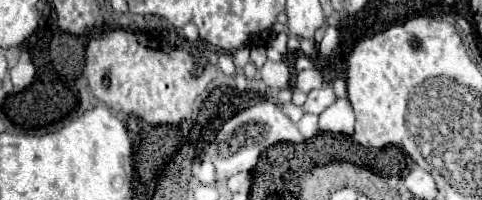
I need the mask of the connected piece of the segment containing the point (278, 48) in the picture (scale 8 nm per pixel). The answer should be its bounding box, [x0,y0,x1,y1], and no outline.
[267,33,288,59]

